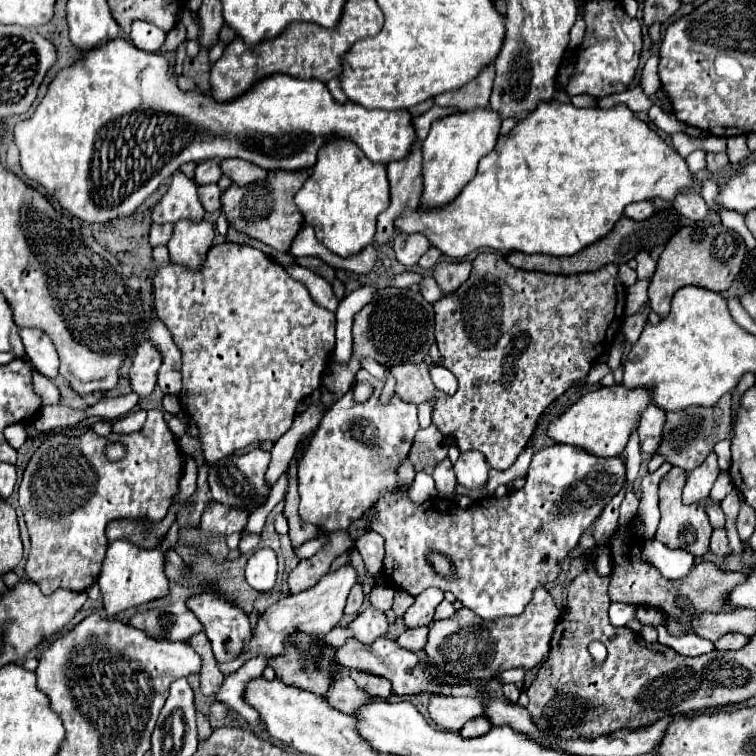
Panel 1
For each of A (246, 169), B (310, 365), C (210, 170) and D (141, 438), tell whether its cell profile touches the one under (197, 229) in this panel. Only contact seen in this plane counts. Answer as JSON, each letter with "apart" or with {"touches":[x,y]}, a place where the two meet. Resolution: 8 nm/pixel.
{"A":"apart","B":{"touches":[192,267]},"C":"apart","D":"apart"}

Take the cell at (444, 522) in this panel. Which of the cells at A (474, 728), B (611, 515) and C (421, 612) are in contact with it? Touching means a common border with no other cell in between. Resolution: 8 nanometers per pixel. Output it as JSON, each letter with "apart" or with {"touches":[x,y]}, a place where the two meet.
{"A":"apart","B":{"touches":[605,505]},"C":{"touches":[430,587]}}

